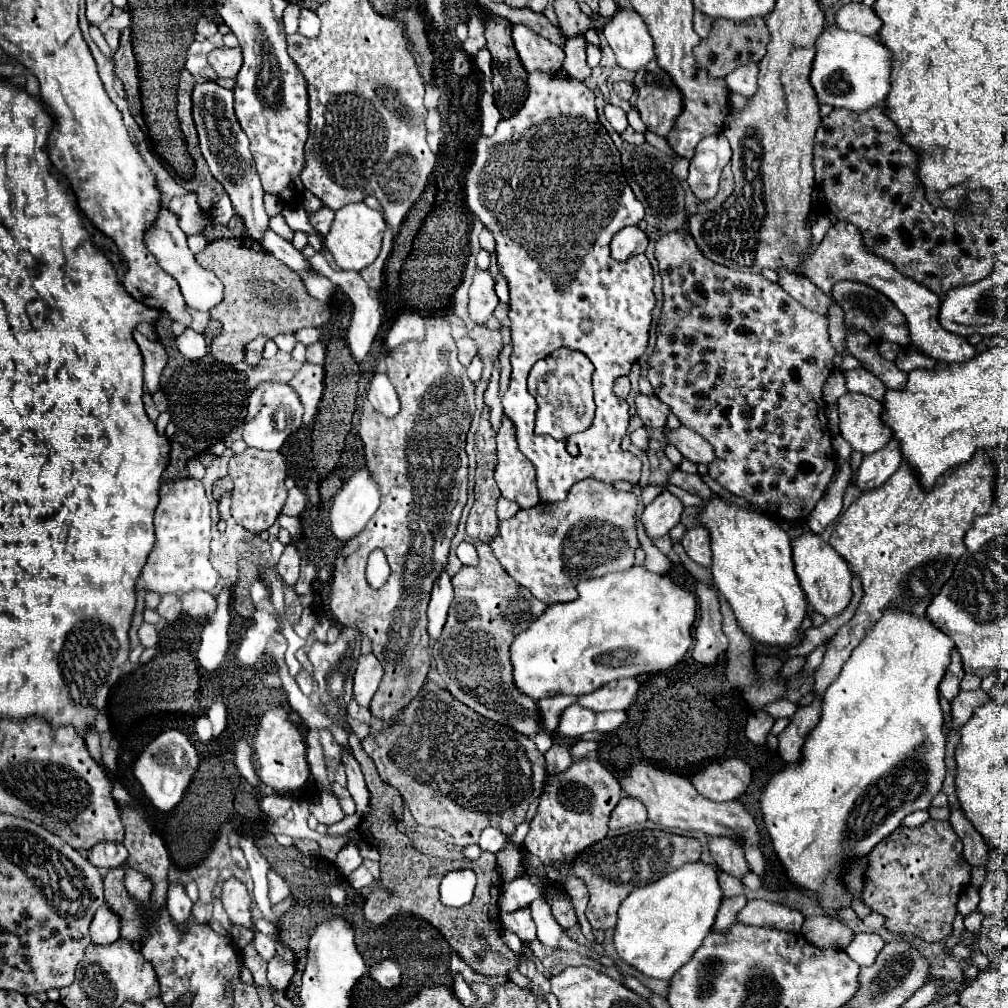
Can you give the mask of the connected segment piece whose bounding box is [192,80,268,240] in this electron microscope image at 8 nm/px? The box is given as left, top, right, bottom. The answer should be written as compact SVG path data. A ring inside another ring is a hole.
M210 80L198 82L192 92L192 114L200 138L200 150L210 166L212 176L224 186L232 204L240 212L246 226L246 234L254 240L260 240L262 230L266 230L268 226L268 216L262 204L264 190L258 182L258 176L254 174L254 160L250 158L248 138L242 132L232 108L232 90L222 88Z

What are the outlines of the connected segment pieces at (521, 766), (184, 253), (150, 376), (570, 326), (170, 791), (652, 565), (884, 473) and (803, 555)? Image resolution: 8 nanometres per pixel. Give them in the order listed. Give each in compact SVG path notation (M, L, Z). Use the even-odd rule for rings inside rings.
M434 682L422 686L420 694L402 710L402 714L398 714L392 726L368 734L362 740L362 748L376 762L380 778L402 794L412 818L422 826L448 832L458 846L478 842L478 836L486 826L498 828L510 836L516 826L526 820L530 796L542 794L546 782L544 756L530 738L522 738L522 734L514 734L510 728L502 728L502 724L474 714L474 710L462 706L448 690Z
M166 206L158 208L156 220L148 226L148 230L144 234L144 244L156 256L158 264L168 274L172 274L176 278L176 282L178 282L178 286L182 290L182 296L184 296L188 306L208 312L212 306L216 306L222 300L222 282L214 276L214 272L204 270L204 268L200 268L196 264L194 254L190 252L190 248L186 244L186 234L180 230L178 218L176 218L176 214L170 208L166 208Z
M134 330L134 340L142 352L144 358L144 384L148 388L150 394L158 392L160 388L160 374L166 366L166 352L164 346L160 342L152 342L148 340L144 334Z
M532 72L528 76L528 98L524 106L514 116L502 118L494 136L478 136L474 140L476 158L466 174L468 208L488 230L492 230L496 238L498 266L510 286L508 316L512 322L512 378L502 396L502 406L504 414L514 422L520 452L536 466L542 502L564 500L570 486L584 478L596 478L606 484L614 484L618 480L636 484L642 468L634 454L620 448L620 442L628 432L630 412L628 406L616 406L612 386L618 378L628 376L632 364L646 352L652 310L656 306L654 272L645 254L633 256L625 262L614 262L610 258L610 238L620 228L638 224L644 218L644 206L626 182L620 166L620 152L606 128L600 124L594 100L596 94L580 80ZM562 346L586 354L596 368L596 418L586 432L572 434L568 440L556 442L554 438L538 438L534 434L536 402L526 390L526 378L536 360Z
M166 730L160 736L156 736L138 756L134 764L134 776L142 784L142 790L150 798L150 802L158 810L168 812L182 800L184 790L188 788L196 766L198 766L198 754L196 748L190 744L190 740L186 738L186 734L178 730Z
M638 526L638 536L640 536L640 546L646 554L646 560L644 560L644 566L652 572L660 572L660 574L666 574L670 568L672 568L672 562L666 554L662 554L652 542L650 538L644 534L644 528Z
M894 438L876 454L864 456L860 470L856 474L856 486L860 490L870 490L876 486L882 486L900 466L902 462L902 450L900 450L900 442L896 442Z
M804 534L792 542L792 558L794 558L794 570L808 598L808 604L826 618L842 614L852 600L852 588L850 588L852 574L842 556L838 556L834 548L826 544L818 534Z

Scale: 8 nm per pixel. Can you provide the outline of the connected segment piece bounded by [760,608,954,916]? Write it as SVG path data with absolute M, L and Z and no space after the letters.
M888 608L886 614L878 620L878 624L874 624L868 632L866 638L854 648L854 654L850 656L850 660L842 666L840 676L832 682L832 686L824 692L822 698L822 714L820 714L820 722L814 728L812 736L806 740L806 752L802 762L794 764L794 766L786 766L782 772L778 772L766 786L764 794L762 794L762 814L764 814L764 822L768 828L768 834L772 838L774 850L780 858L780 862L784 864L788 878L804 888L810 890L818 890L822 894L822 902L820 906L826 910L826 914L834 916L836 908L842 906L850 906L852 902L852 894L842 886L840 882L840 872L846 864L846 860L850 856L868 856L870 850L882 842L888 834L892 834L896 828L900 828L902 820L916 810L928 810L932 798L942 790L942 782L946 776L946 768L944 768L944 752L946 752L946 738L942 732L944 726L944 718L942 718L942 710L940 710L940 692L938 686L942 682L942 676L946 672L946 666L950 664L950 654L954 650L954 642L950 642L950 638L946 638L946 634L942 634L942 630L938 630L936 626L932 626L932 622L928 622L926 616L916 616L910 614L908 610L902 608Z

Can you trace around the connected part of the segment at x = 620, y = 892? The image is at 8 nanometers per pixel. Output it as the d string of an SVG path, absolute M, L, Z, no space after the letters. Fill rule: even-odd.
M636 830L614 838L604 838L602 842L584 850L570 872L578 874L586 880L590 890L590 902L586 910L586 918L596 930L610 930L616 926L616 912L622 900L638 886L656 882L658 878L670 874L684 862L694 862L702 854L702 846L696 838L670 834L664 830Z

